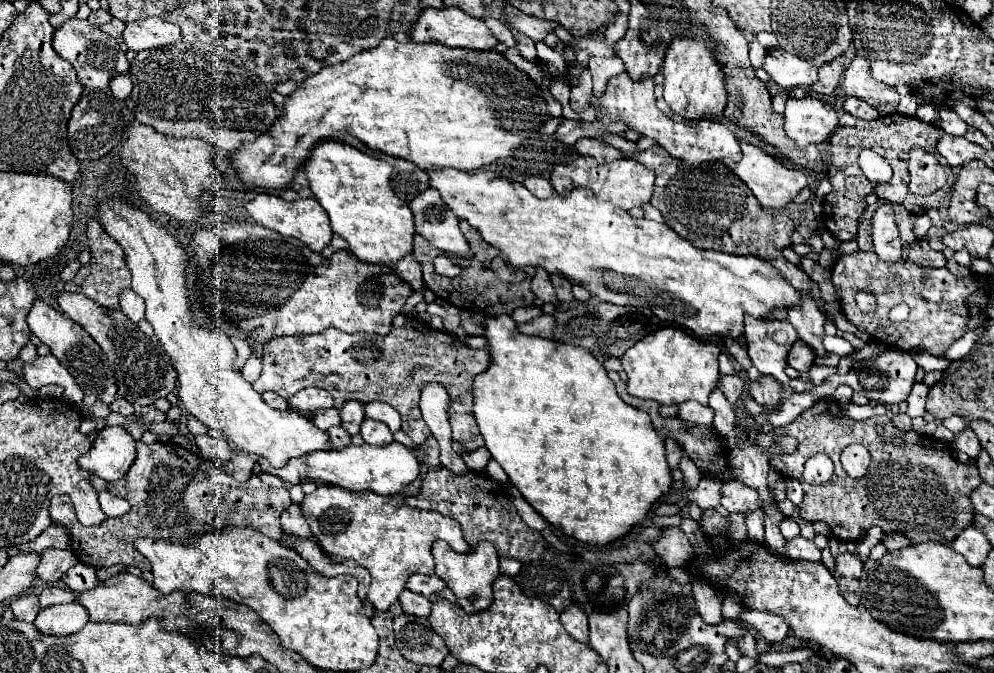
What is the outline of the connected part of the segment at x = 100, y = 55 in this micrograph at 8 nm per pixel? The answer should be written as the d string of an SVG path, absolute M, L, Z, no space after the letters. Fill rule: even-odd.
M67 20L59 30L55 30L53 48L63 60L67 60L75 68L77 78L85 88L105 90L113 76L129 72L129 60L125 52L119 48L119 42L101 32L97 26L91 26L87 20Z

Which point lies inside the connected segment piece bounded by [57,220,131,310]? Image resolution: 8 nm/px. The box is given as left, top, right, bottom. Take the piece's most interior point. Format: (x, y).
(102, 280)

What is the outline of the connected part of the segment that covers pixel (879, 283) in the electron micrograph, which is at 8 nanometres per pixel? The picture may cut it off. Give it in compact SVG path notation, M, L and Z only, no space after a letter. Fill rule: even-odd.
M855 252L841 256L833 266L831 274L833 274L833 284L841 298L843 312L851 324L855 324L861 332L869 332L871 340L875 342L881 342L897 350L907 350L907 352L927 350L935 356L941 356L947 350L947 346L951 346L957 338L965 334L965 324L967 324L965 298L977 290L977 280L975 276L957 278L947 268L917 268L915 264L907 268L901 266L899 272L897 268L899 268L897 262L883 262L875 252ZM859 290L871 292L877 298L879 308L875 312L865 314L857 308L855 294ZM899 302L905 302L911 310L909 318L903 322L903 332L887 316L891 306Z

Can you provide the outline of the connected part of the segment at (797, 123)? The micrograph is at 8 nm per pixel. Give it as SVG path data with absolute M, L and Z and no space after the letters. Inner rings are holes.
M811 96L801 100L791 98L785 108L785 132L797 148L825 142L835 128L854 126L856 121L857 118L847 113L839 116L829 104Z

